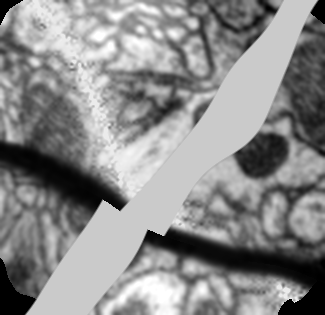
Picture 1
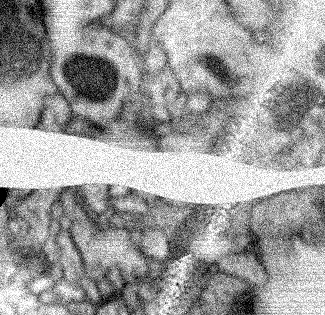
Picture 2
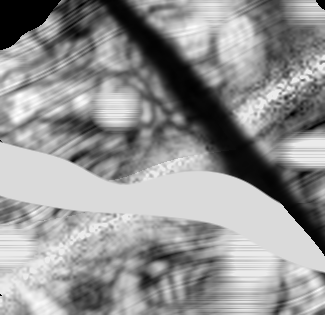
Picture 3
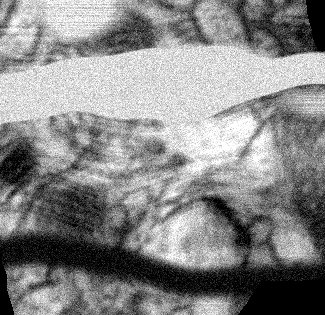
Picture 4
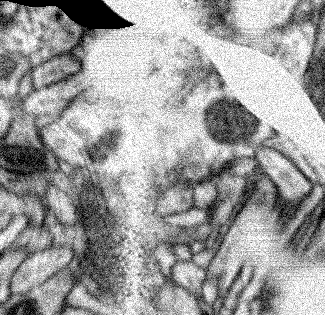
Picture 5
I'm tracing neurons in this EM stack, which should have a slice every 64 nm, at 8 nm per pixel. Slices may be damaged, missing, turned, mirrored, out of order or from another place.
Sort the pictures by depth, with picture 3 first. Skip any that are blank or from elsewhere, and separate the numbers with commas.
3, 4, 1, 5, 2

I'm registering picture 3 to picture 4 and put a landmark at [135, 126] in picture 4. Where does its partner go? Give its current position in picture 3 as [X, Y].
[215, 247]

